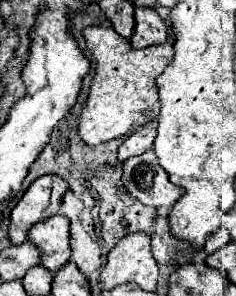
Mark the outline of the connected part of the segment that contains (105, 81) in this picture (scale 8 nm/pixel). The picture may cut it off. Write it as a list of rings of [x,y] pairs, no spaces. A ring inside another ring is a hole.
[[[88,26],[84,30],[84,38],[88,50],[96,60],[96,76],[80,116],[78,124],[80,138],[86,144],[102,144],[124,134],[132,134],[146,122],[156,120],[160,112],[156,78],[164,72],[166,64],[174,56],[172,44],[164,42],[136,50],[130,46],[128,38],[120,38],[116,30],[102,26]]]

